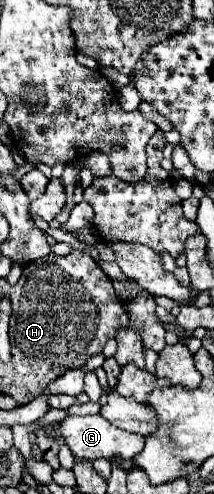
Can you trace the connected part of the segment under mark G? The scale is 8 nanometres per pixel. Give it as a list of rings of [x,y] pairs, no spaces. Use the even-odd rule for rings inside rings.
[[[101,414],[95,416],[67,416],[61,422],[61,436],[65,444],[71,448],[73,456],[79,460],[97,460],[97,458],[111,458],[121,456],[123,460],[137,456],[143,450],[143,436],[133,434],[127,430],[119,430],[113,424],[109,424]]]

